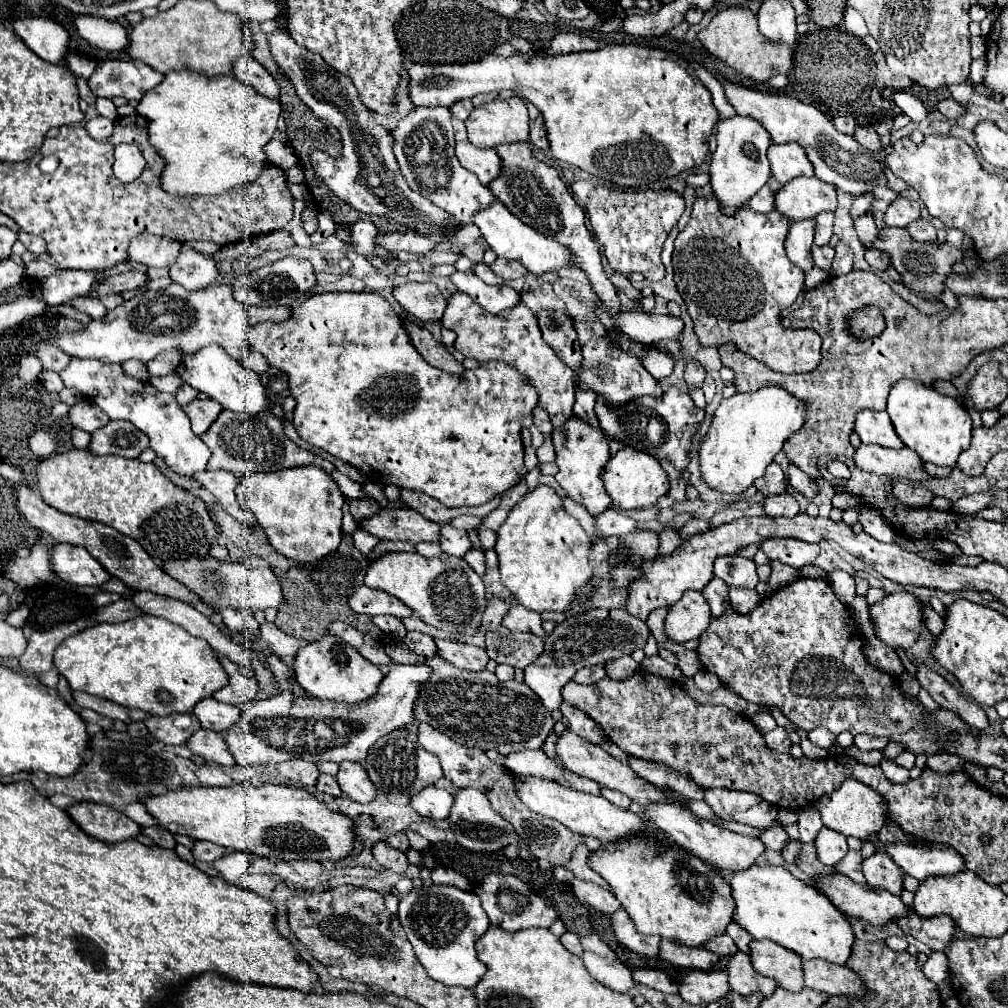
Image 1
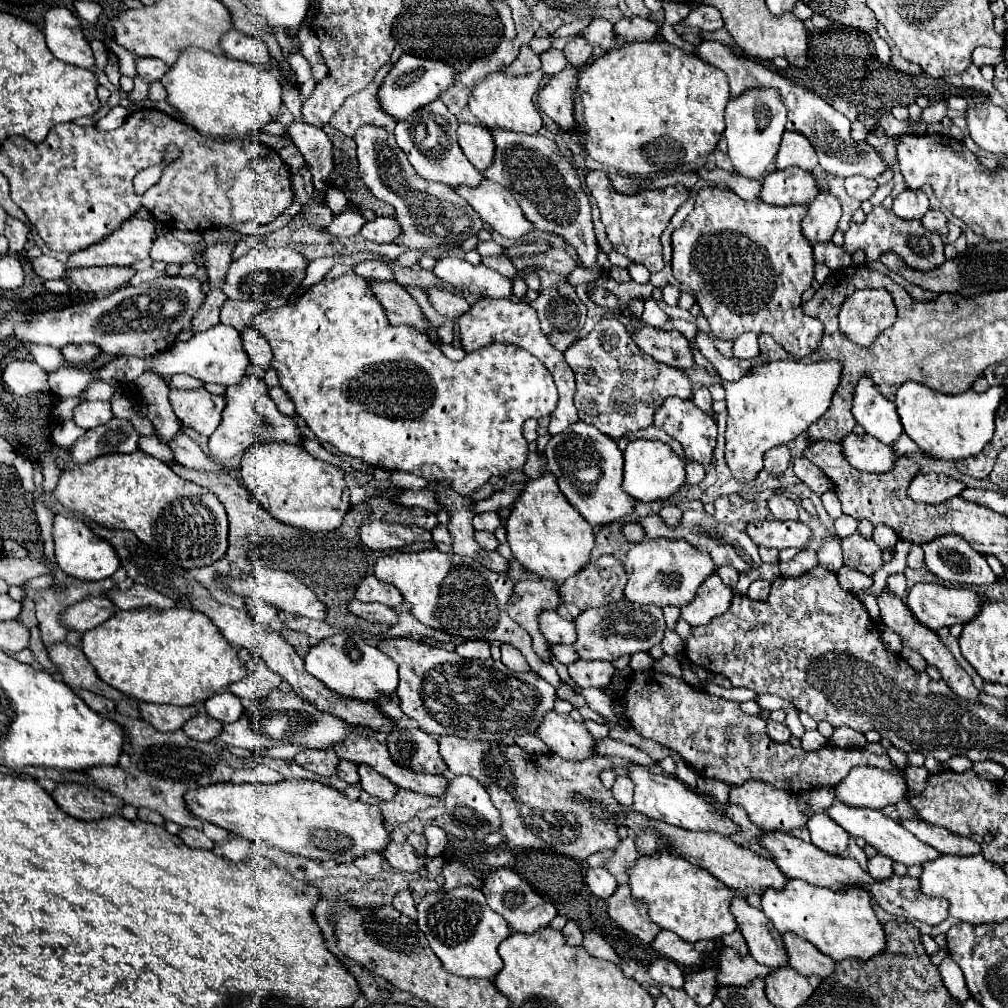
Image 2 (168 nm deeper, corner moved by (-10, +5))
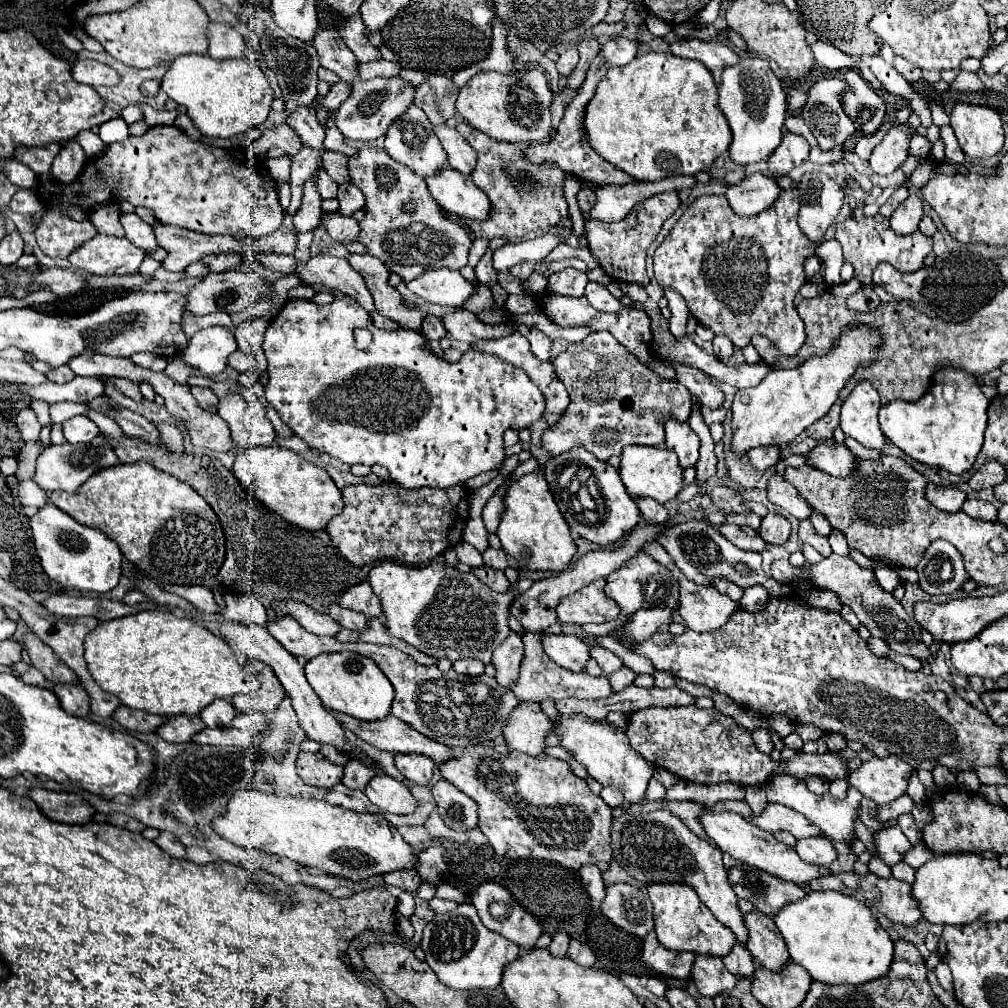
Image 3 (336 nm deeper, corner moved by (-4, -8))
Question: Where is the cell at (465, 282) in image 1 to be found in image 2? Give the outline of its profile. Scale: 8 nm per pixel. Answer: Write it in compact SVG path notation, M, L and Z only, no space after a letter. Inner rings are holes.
M448 255L440 257L432 269L432 273L450 285L454 285L460 291L474 293L478 297L510 297L512 295L512 281L508 277L502 277L494 269L488 269L486 265L470 265L462 257Z

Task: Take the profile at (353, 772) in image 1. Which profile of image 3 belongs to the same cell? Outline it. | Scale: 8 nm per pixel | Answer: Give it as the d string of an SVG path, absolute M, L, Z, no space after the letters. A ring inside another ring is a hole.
M372 778L364 794L368 800L378 806L382 812L390 814L410 814L416 808L416 800L410 794L410 788L394 778Z

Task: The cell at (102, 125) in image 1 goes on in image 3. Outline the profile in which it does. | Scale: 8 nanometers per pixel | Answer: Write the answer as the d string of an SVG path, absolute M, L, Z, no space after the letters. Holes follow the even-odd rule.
M118 116L118 118L112 118L104 124L100 124L100 130L98 130L98 136L104 144L114 144L114 142L122 142L124 138L128 138L128 126L126 122Z

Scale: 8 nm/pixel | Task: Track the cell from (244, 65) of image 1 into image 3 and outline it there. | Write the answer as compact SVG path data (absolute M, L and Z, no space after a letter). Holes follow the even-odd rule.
M210 22L208 26L208 54L214 60L228 60L228 58L246 58L244 50L246 44L238 30L232 30L232 26Z

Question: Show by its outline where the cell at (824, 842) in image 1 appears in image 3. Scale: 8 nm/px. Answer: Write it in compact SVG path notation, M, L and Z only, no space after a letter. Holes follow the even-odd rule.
M812 836L812 838L798 840L794 848L800 854L800 858L804 858L804 862L818 864L818 866L830 866L838 858L836 848L824 836Z

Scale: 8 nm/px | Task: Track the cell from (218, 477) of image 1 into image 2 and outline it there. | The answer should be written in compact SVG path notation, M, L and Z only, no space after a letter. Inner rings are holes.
M176 433L176 437L172 441L168 441L168 447L174 451L174 457L190 467L190 469L198 469L198 471L222 471L224 467L216 461L212 461L208 455L204 455L204 451L198 447L198 443L194 443L188 435L184 433Z

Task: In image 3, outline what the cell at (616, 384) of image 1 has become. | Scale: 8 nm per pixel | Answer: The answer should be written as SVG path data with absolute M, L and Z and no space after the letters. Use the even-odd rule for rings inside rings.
M592 332L592 334L586 336L582 342L570 344L552 364L554 364L554 368L556 368L556 376L560 378L560 382L566 386L566 390L568 390L568 394L570 394L570 404L568 404L568 408L566 408L566 412L564 412L564 418L562 418L554 428L548 428L548 430L544 432L544 436L542 436L542 444L544 444L544 448L546 448L550 454L562 454L562 452L570 450L572 446L580 444L580 446L586 446L586 450L592 452L596 458L608 460L610 456L620 456L620 454L622 454L622 448L624 448L624 446L630 446L630 444L662 446L662 444L664 444L664 422L666 422L668 418L674 418L674 420L678 420L678 422L686 422L686 420L688 420L688 414L690 414L690 410L692 410L692 394L688 392L686 386L678 384L676 380L664 380L664 378L660 378L656 372L648 370L642 362L638 362L638 358L636 358L634 354L630 354L616 338L614 338L612 334L608 334L608 332Z

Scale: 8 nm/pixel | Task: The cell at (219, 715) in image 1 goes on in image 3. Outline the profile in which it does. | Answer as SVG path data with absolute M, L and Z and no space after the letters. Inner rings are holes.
M216 700L200 712L200 718L208 728L220 728L220 726L230 726L236 714L238 710L228 700Z

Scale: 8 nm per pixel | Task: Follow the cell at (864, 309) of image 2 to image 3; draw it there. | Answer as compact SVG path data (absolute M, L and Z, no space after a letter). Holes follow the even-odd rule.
M880 214L870 216L870 218L862 216L858 222L854 218L848 218L846 222L836 226L836 240L842 244L844 260L854 264L854 276L858 280L862 280L862 284L864 284L864 290L858 290L856 294L852 294L846 300L846 306L854 312L870 312L870 310L876 310L876 306L880 306L876 292L870 288L872 272L878 262L890 262L900 272L918 272L920 268L924 268L924 258L932 252L932 244L934 244L932 238L922 232L914 232L910 236L898 236L890 228L888 218L884 218Z

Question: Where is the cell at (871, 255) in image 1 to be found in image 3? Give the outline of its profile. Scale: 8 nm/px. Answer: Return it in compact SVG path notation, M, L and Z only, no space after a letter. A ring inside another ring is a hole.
M970 250L946 252L936 258L934 266L922 268L912 274L902 274L890 264L882 262L876 266L872 280L874 284L882 286L888 294L896 298L916 302L916 304L928 304L938 318L948 322L968 320L976 310L986 306L1006 284L1000 276L998 266L990 258L984 258L982 254Z

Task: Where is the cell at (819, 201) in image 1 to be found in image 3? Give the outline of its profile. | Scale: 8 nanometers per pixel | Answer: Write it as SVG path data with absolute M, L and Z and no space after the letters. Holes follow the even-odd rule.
M750 174L746 180L728 186L726 198L732 210L740 216L754 216L768 210L780 196L782 188L774 178L764 174Z

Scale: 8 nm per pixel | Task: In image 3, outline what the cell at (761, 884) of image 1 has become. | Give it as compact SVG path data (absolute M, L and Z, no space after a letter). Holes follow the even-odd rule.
M812 890L802 900L788 902L772 920L784 936L792 960L804 966L818 982L856 986L890 970L894 942L872 916L872 910L852 896Z

